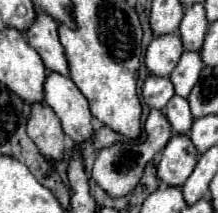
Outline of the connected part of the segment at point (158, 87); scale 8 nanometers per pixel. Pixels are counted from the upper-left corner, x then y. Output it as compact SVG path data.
M149 75L147 81L143 83L141 95L143 95L145 103L147 103L151 109L163 111L165 105L167 105L167 101L175 95L175 91L173 91L173 85L171 85L169 77L155 77L155 75Z

